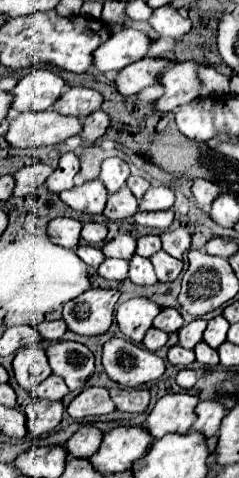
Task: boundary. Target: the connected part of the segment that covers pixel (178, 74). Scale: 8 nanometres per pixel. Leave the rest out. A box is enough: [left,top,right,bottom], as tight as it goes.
[154,62,200,112]

